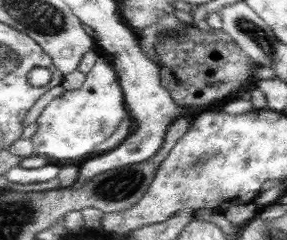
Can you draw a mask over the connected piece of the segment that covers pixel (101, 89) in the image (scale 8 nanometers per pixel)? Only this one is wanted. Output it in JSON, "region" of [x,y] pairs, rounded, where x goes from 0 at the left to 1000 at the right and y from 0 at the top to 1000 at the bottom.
{"region":[[[352,229],[275,371],[195,404],[129,492],[129,542],[108,571],[118,638],[181,663],[279,663],[390,571],[446,475],[436,388],[390,238]]]}

